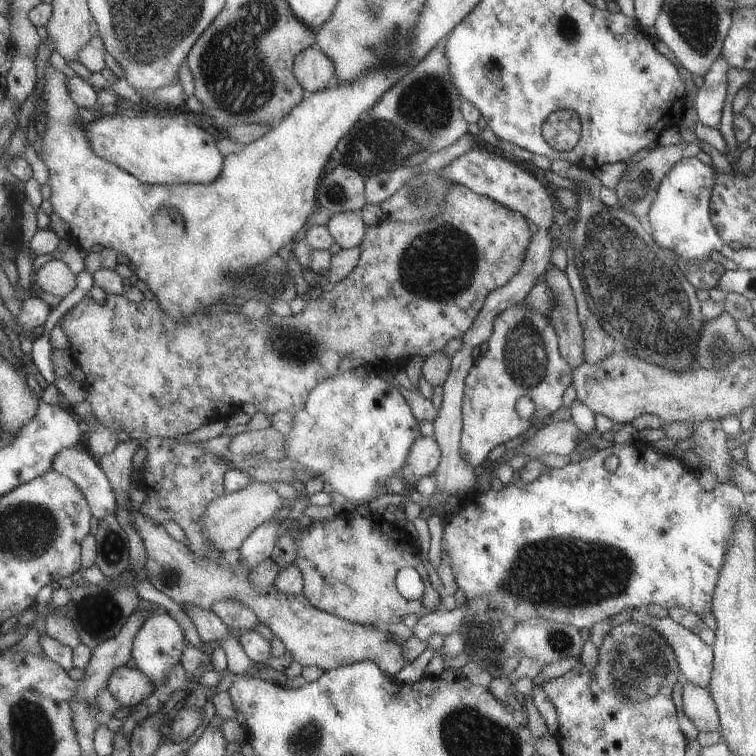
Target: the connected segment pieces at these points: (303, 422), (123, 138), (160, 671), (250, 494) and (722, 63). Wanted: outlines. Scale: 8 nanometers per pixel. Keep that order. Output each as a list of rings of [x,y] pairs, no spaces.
[[[362,371],[358,372],[344,372],[344,374],[338,374],[336,378],[328,378],[327,381],[320,382],[318,386],[311,392],[311,396],[307,398],[307,405],[304,406],[304,410],[298,410],[296,414],[293,414],[292,428],[290,433],[286,435],[286,457],[298,464],[302,464],[306,470],[310,470],[312,474],[318,474],[320,480],[326,484],[326,490],[334,492],[337,496],[342,495],[348,500],[353,507],[358,505],[369,505],[375,507],[375,500],[382,495],[382,488],[384,488],[384,480],[386,478],[395,477],[399,474],[403,467],[407,464],[408,457],[410,456],[411,446],[419,440],[420,424],[415,417],[414,411],[411,409],[411,405],[407,402],[407,399],[400,394],[400,390],[396,386],[392,386],[390,382],[382,380],[377,373],[365,374]]]
[[[116,112],[101,115],[86,126],[92,150],[95,150],[100,158],[116,163],[116,166],[122,170],[135,175],[140,182],[150,185],[210,184],[223,172],[226,158],[216,148],[216,140],[206,130],[198,128],[184,118],[170,115],[162,118],[162,116],[140,116],[139,114],[136,117],[129,117],[126,113]]]
[[[164,609],[154,611],[148,616],[143,624],[143,628],[136,633],[134,638],[132,656],[136,660],[136,666],[157,688],[166,682],[166,675],[176,664],[180,663],[180,658],[186,650],[186,638],[183,629],[178,622]]]
[[[254,481],[242,490],[222,494],[222,496],[214,498],[202,514],[204,536],[216,546],[216,550],[220,550],[222,553],[232,550],[232,548],[238,549],[255,528],[279,512],[284,506],[283,501],[284,499],[274,490],[272,484]]]
[[[724,56],[716,59],[704,76],[702,88],[694,96],[694,108],[699,122],[704,126],[716,129],[720,125],[722,108],[726,104],[727,73],[730,68],[731,63]]]

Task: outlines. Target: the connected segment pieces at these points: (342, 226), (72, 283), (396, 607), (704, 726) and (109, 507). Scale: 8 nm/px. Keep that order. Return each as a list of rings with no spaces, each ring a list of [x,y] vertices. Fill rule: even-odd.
[[[346,211],[331,215],[327,222],[328,230],[342,249],[358,247],[364,240],[367,226],[362,221],[362,216],[357,211]]]
[[[54,258],[39,270],[36,281],[46,294],[64,298],[76,288],[76,276],[64,260]]]
[[[375,509],[374,513],[364,515],[364,518],[360,516],[350,518],[350,522],[340,516],[334,520],[314,521],[309,527],[300,530],[300,536],[296,538],[298,552],[296,552],[293,565],[299,566],[299,569],[303,571],[303,594],[306,598],[320,610],[328,611],[350,622],[378,628],[384,628],[392,622],[398,623],[406,614],[416,614],[420,617],[436,611],[436,606],[441,604],[441,600],[438,600],[438,594],[430,581],[428,571],[424,568],[424,562],[418,558],[414,550],[410,550],[412,544],[408,542],[408,535],[392,538],[396,536],[396,530],[390,530],[390,528],[394,528],[392,518],[384,516],[379,509]],[[402,567],[416,568],[421,574],[424,586],[426,586],[422,598],[408,600],[398,592],[395,578]]]
[[[687,681],[682,686],[683,710],[699,732],[719,730],[719,711],[711,691]]]
[[[74,447],[64,449],[58,456],[54,469],[65,474],[87,496],[96,518],[114,515],[117,500],[112,485],[94,456]]]

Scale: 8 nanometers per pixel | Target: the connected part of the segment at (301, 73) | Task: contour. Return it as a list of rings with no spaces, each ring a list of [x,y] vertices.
[[[316,46],[299,52],[294,71],[306,94],[324,90],[335,84],[335,62]]]

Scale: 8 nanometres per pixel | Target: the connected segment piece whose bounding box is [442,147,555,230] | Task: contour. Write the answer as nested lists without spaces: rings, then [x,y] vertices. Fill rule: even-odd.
[[[486,147],[472,149],[455,158],[446,165],[442,174],[444,180],[460,183],[478,194],[492,198],[502,206],[507,206],[510,210],[520,212],[533,222],[536,229],[546,230],[554,222],[555,210],[552,206],[552,198],[547,192],[550,187],[544,186],[533,174],[506,158],[498,156],[495,152],[488,152]]]

